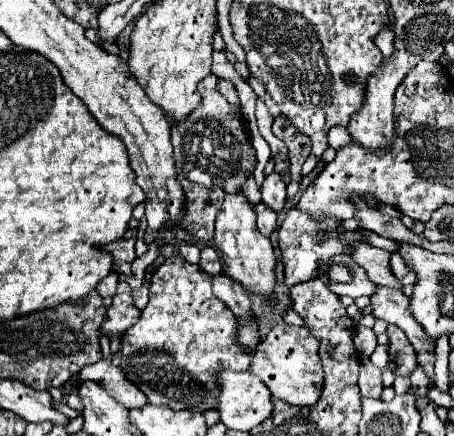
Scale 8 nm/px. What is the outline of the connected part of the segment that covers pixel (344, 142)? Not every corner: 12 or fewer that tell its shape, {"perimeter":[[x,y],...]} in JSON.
{"perimeter":[[332,127],[328,142],[336,150],[351,142],[348,129]]}

